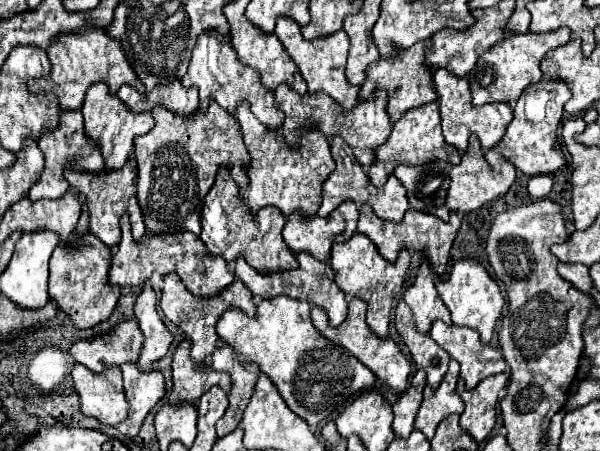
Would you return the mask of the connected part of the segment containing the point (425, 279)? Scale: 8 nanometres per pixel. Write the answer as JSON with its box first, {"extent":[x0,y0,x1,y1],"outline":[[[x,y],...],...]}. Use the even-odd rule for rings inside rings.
{"extent":[404,258,452,334],"outline":[[[424,258],[416,278],[412,282],[412,286],[406,290],[404,300],[408,302],[408,306],[414,312],[414,320],[416,320],[416,328],[426,334],[432,326],[434,320],[444,320],[446,324],[452,324],[450,320],[450,310],[444,306],[442,298],[436,294],[436,286],[434,286],[434,272],[430,270],[428,260]]]}

